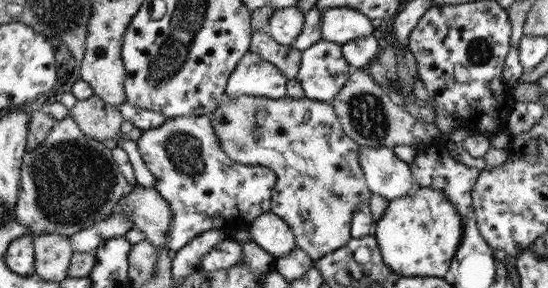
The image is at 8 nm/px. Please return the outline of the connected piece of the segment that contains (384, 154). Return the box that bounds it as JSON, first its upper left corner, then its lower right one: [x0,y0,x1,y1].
[359,146,418,200]

